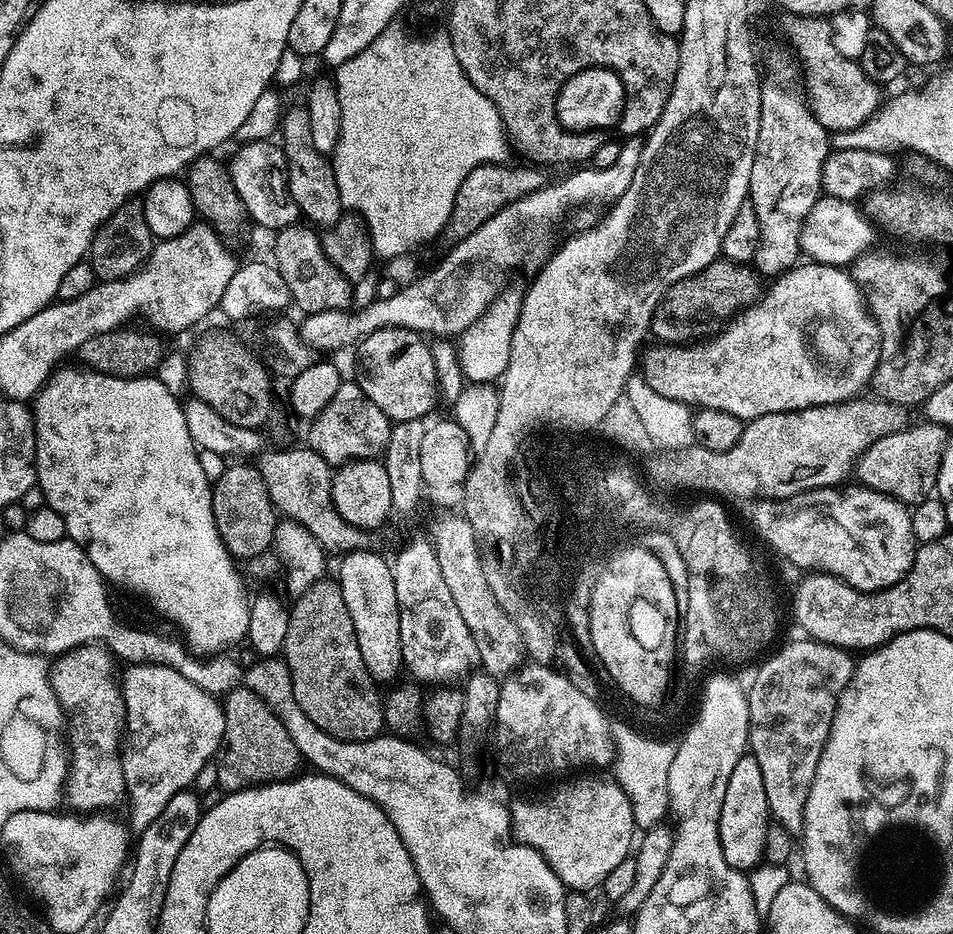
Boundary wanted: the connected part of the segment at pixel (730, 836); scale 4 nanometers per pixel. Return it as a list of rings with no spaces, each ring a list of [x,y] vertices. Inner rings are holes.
[[[745,754],[742,758],[738,758],[738,763],[730,773],[730,783],[726,786],[726,799],[722,802],[720,815],[722,854],[732,868],[747,873],[763,861],[769,823],[766,782],[762,782],[762,770],[758,766],[758,758]]]

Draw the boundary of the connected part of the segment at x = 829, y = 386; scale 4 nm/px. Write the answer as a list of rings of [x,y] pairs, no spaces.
[[[800,262],[795,268],[779,275],[771,284],[772,289],[765,291],[760,299],[744,311],[723,332],[714,336],[709,342],[698,342],[693,346],[655,346],[642,360],[642,375],[644,379],[654,386],[666,398],[674,398],[678,402],[695,406],[697,409],[709,408],[722,410],[726,414],[734,414],[739,420],[745,422],[758,418],[762,414],[778,414],[779,412],[800,412],[804,408],[813,408],[823,404],[842,404],[847,400],[857,399],[865,387],[871,385],[872,376],[880,361],[880,331],[876,325],[876,317],[868,308],[864,300],[864,293],[857,286],[855,280],[843,267],[835,264],[818,264],[815,262]]]

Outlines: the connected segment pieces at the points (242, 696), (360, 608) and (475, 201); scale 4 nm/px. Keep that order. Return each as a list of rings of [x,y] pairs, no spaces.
[[[239,687],[225,695],[222,700],[224,717],[226,718],[226,730],[220,743],[220,750],[214,757],[214,769],[216,768],[216,780],[224,787],[225,793],[240,792],[243,788],[255,788],[262,784],[279,784],[281,780],[290,780],[297,775],[301,767],[300,751],[294,746],[294,738],[286,734],[286,726],[282,726],[279,716],[275,716],[264,705],[264,700],[258,698],[246,687]]]
[[[365,548],[347,552],[339,559],[339,566],[340,574],[336,581],[342,590],[346,610],[354,622],[354,634],[358,634],[362,662],[366,662],[366,670],[370,670],[373,680],[390,680],[404,668],[402,622],[391,563],[372,548]]]
[[[498,162],[483,164],[463,179],[458,188],[458,194],[455,195],[454,210],[451,211],[451,217],[448,219],[449,229],[454,230],[457,239],[464,238],[478,230],[486,220],[508,203],[548,185],[550,178],[543,173],[545,172],[543,169],[530,164],[525,165],[509,169],[506,164]]]

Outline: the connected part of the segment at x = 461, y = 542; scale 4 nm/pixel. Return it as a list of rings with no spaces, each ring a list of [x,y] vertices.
[[[463,514],[436,516],[429,522],[426,536],[436,551],[443,581],[451,591],[451,597],[454,598],[459,613],[465,619],[466,626],[471,630],[477,661],[483,671],[497,678],[514,672],[524,660],[526,649],[523,636],[516,621],[509,618],[502,607],[498,606],[498,601],[494,598],[489,583],[486,582],[474,528]]]

